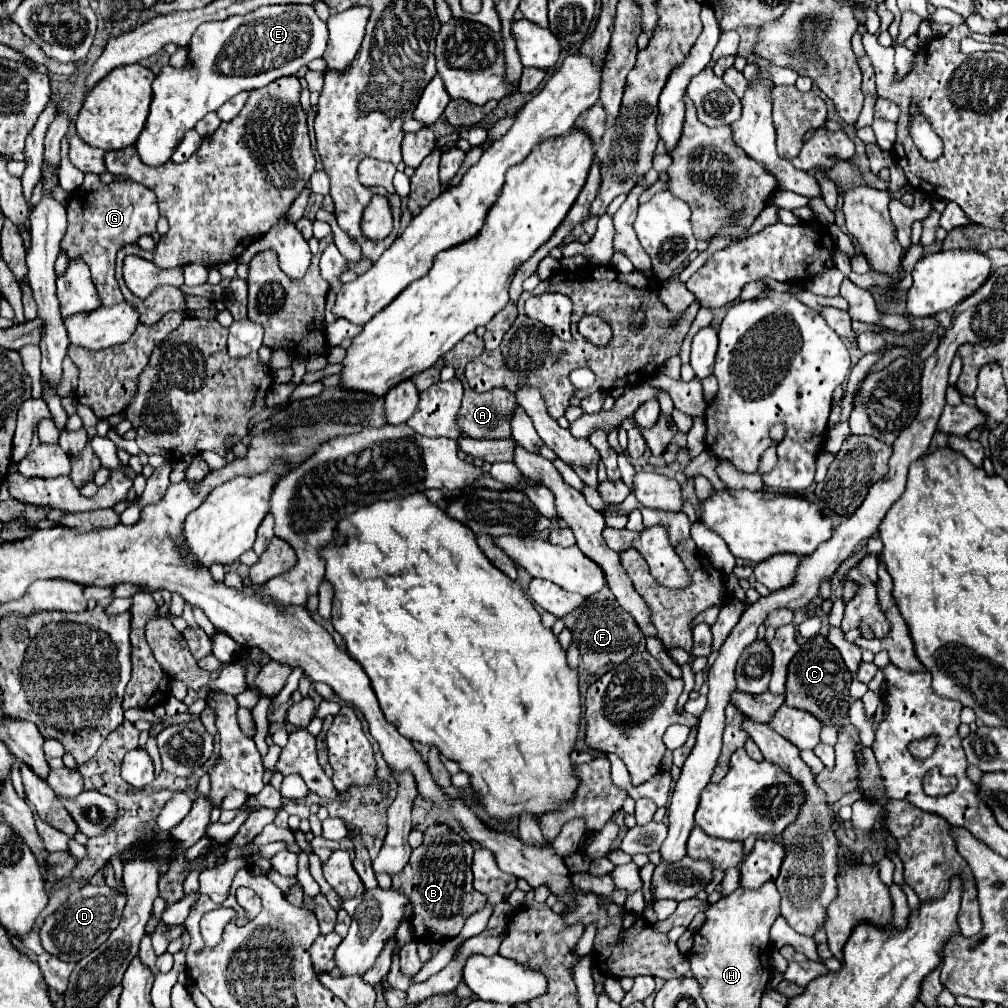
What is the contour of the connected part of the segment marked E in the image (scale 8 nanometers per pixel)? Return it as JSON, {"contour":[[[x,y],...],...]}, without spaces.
{"contour":[[[275,4],[223,22],[203,22],[187,44],[187,64],[183,68],[163,66],[153,82],[151,114],[135,142],[139,158],[149,166],[165,164],[185,132],[207,112],[215,112],[237,92],[265,88],[277,78],[293,76],[311,60],[321,58],[325,44],[327,26],[311,4]]]}

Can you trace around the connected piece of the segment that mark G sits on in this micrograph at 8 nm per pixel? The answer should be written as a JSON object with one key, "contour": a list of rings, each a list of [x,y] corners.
{"contour":[[[85,174],[85,182],[69,198],[67,220],[67,232],[61,240],[61,250],[67,254],[67,260],[83,260],[89,266],[103,306],[121,304],[123,294],[115,280],[115,254],[127,244],[137,244],[141,236],[155,232],[159,220],[155,194],[129,178],[103,184],[97,174]]]}

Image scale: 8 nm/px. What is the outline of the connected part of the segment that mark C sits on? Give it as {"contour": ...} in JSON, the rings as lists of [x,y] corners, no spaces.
{"contour":[[[819,634],[807,640],[795,654],[795,660],[791,660],[789,664],[785,704],[813,712],[813,716],[817,716],[823,724],[827,720],[835,720],[837,726],[843,726],[849,712],[849,686],[851,672],[843,664],[843,658],[833,648],[833,644]]]}

